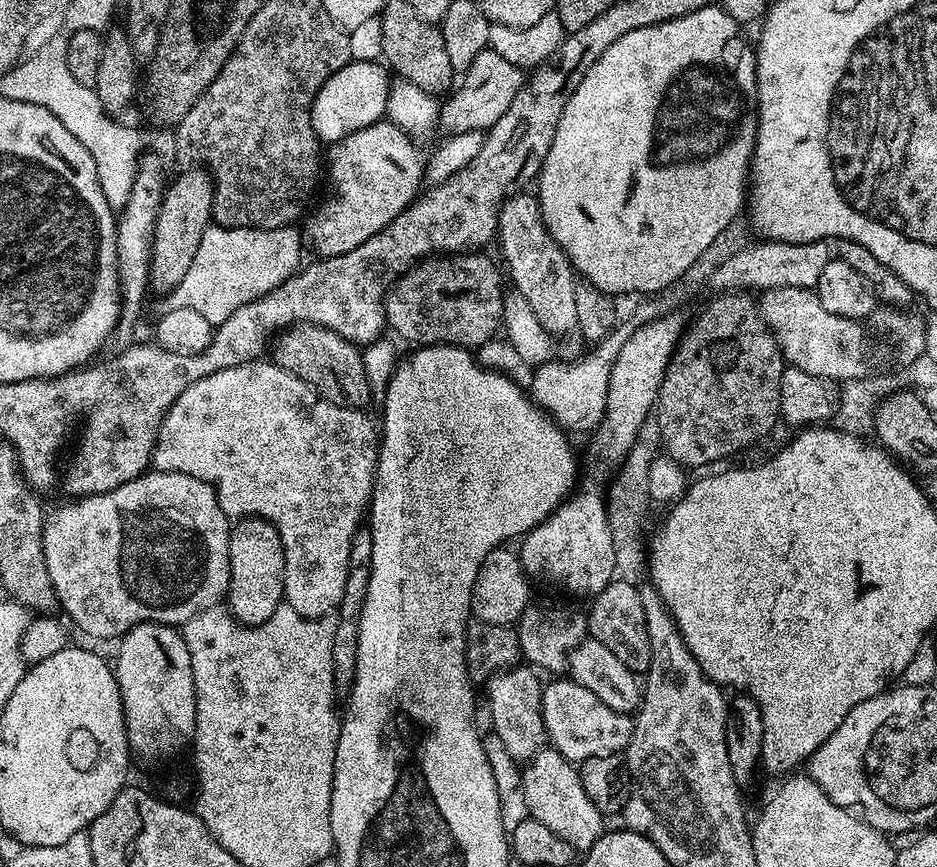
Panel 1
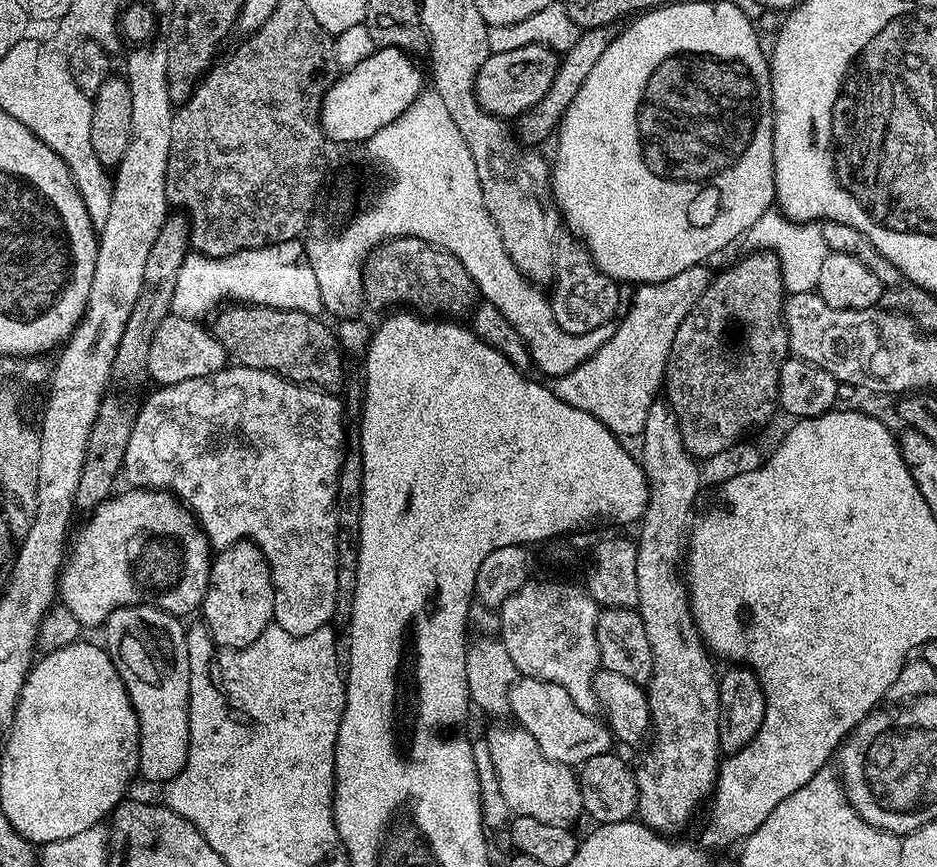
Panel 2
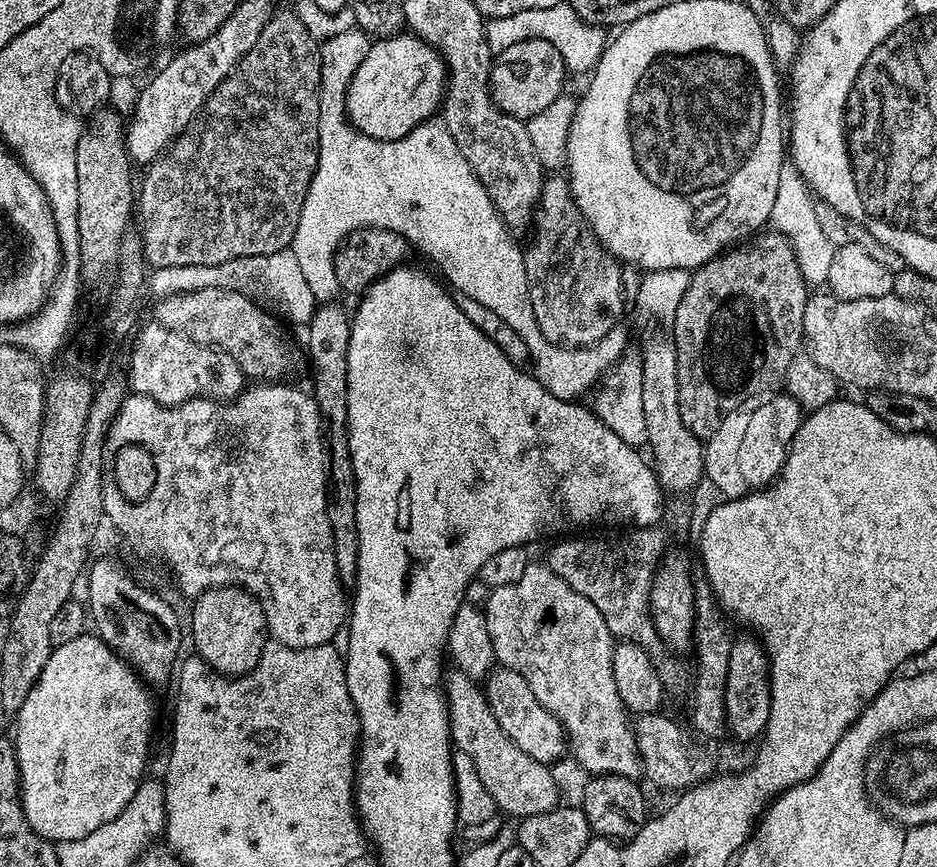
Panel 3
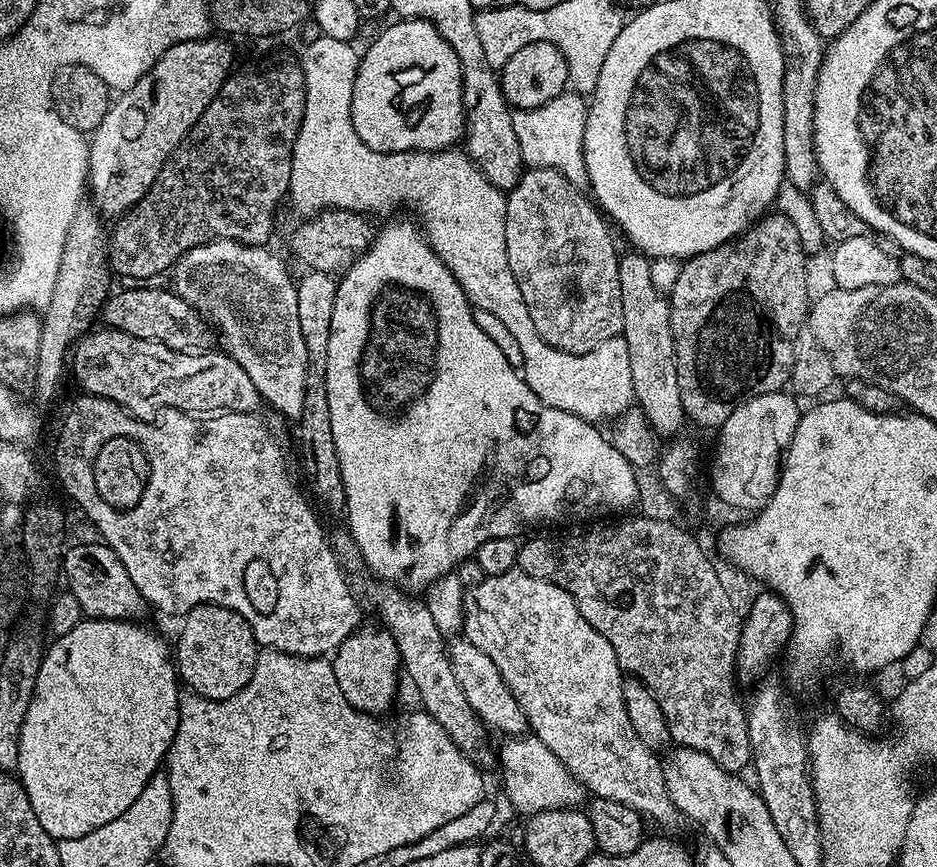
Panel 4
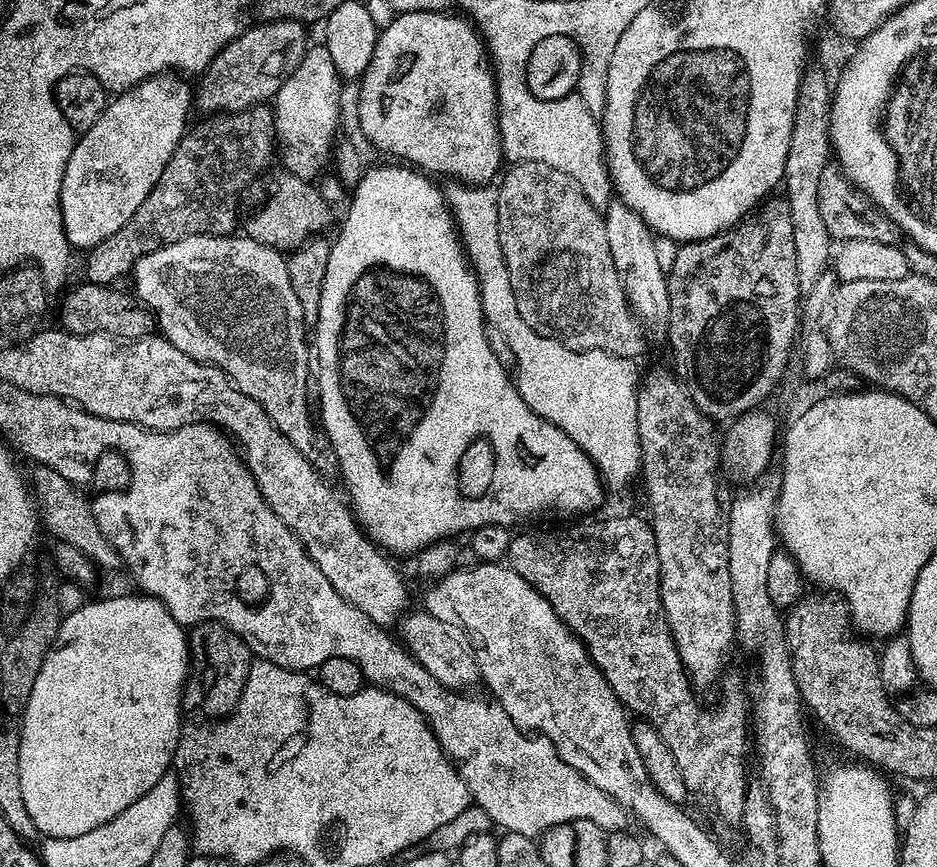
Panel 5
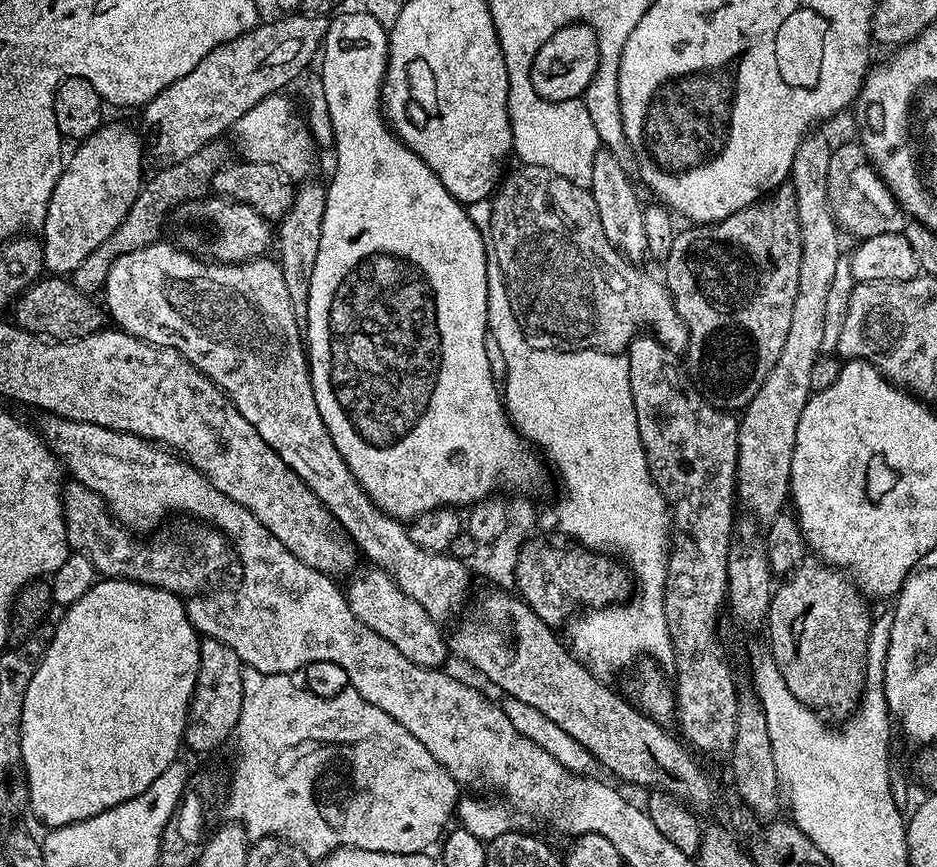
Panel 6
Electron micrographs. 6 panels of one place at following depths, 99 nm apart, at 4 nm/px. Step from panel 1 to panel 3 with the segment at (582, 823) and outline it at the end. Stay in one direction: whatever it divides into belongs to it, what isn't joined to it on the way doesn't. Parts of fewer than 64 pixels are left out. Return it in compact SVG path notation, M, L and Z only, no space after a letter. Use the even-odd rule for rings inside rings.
M455 670L449 672L449 676L447 673L442 680L444 703L448 706L448 735L455 751L460 756L468 756L470 762L474 762L474 770L478 770L478 778L482 778L482 786L490 790L490 798L494 798L497 809L508 816L509 814L516 816L512 818L523 818L549 812L551 808L557 807L561 803L560 788L552 777L553 769L547 764L530 758L529 754L520 750L507 736L506 731L502 730L497 718L491 712L485 693L477 681Z

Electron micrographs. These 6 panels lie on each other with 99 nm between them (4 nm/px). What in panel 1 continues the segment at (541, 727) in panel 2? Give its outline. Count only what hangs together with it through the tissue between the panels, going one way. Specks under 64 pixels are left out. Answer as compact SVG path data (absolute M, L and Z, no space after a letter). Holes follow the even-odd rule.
M571 678L547 683L541 689L540 712L551 747L575 764L583 763L586 758L601 756L603 752L618 754L625 751L634 727L633 719L627 713L614 711L593 691Z

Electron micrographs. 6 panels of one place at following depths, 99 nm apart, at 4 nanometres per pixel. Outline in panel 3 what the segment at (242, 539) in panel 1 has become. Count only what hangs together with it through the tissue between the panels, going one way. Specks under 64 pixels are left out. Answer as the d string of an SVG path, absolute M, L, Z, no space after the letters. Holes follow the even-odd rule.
M208 588L192 604L192 644L195 655L221 676L245 676L258 666L266 643L264 615L260 602L242 588Z

